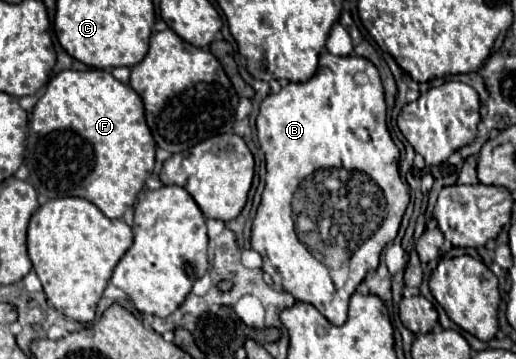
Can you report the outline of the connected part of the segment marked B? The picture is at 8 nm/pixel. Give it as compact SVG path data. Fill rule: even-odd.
M323 51L319 69L311 79L287 83L279 93L269 93L263 99L257 115L257 135L267 161L267 177L253 219L251 247L263 257L263 271L271 275L275 285L281 285L297 301L315 305L333 325L343 325L349 297L365 279L367 271L377 269L381 251L395 239L409 205L409 191L399 177L401 153L387 131L387 107L377 67L365 57L337 57ZM345 263L351 265L349 281L337 291L329 279L329 269L339 269Z

